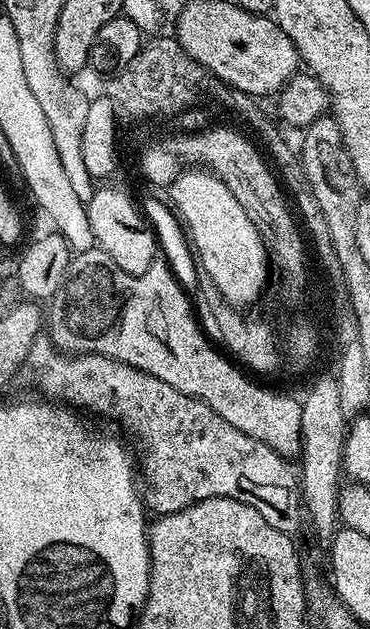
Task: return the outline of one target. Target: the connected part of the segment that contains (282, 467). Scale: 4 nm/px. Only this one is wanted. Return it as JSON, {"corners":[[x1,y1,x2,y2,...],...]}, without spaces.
{"corners":[[38,336,37,342,31,347,23,367,31,367,35,373,32,388,42,398,81,411,88,411,98,418,110,417,118,421,131,436,137,440,141,448,139,453,139,473,149,484,147,489,147,505,154,514,164,515,183,511,189,505,212,497,230,497,239,499,239,503,247,503,271,523,279,531,290,535,296,534,297,524,303,521,303,506,299,492,299,477,286,458,279,456,271,447,251,439,251,435,243,435,227,419,215,415,207,403,195,399,191,395,183,395,183,391,175,391,171,383,163,383,163,379,155,379,155,375,147,375,127,363,119,363,115,359,107,359,94,353,66,352,54,347,48,336]]}

